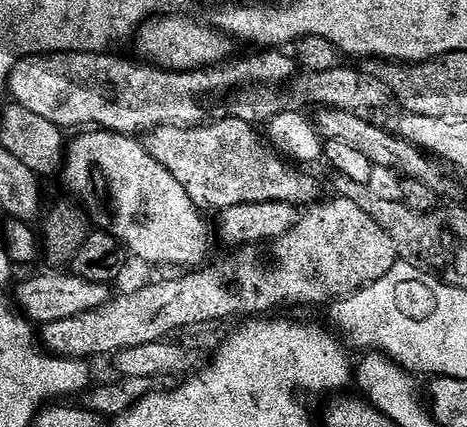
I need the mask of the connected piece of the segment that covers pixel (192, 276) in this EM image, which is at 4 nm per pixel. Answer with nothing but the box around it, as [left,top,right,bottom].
[42,196,398,360]

